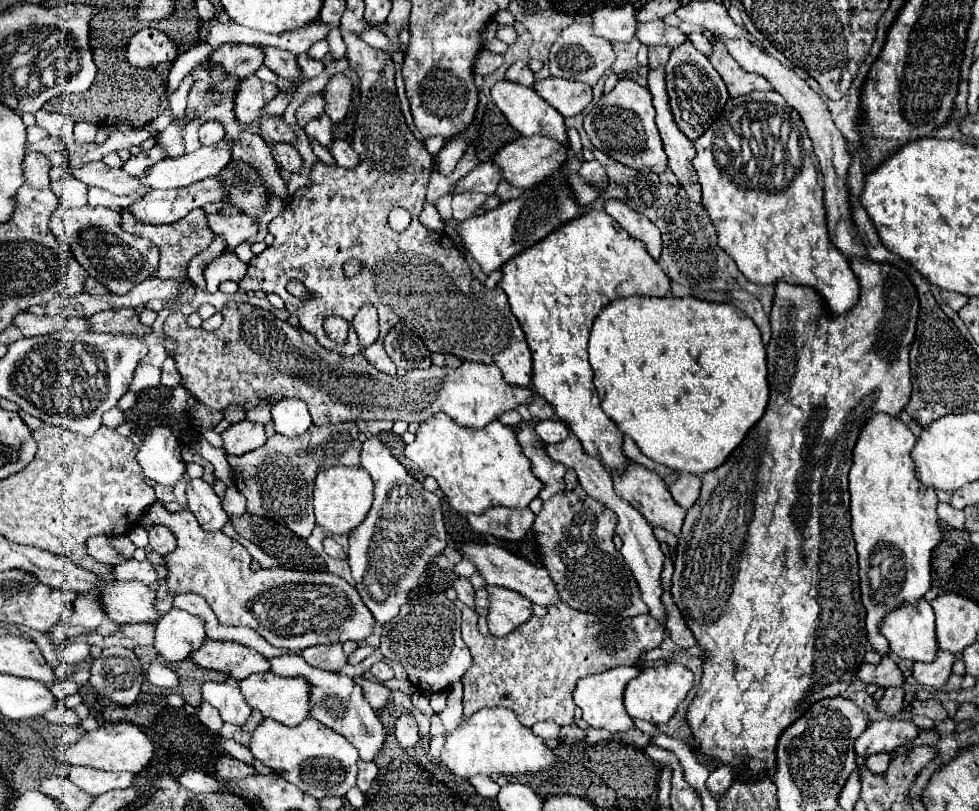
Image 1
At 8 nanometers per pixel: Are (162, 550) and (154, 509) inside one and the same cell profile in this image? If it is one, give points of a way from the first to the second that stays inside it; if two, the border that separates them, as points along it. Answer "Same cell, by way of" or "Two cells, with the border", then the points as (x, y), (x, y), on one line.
Two cells, with the border (153, 526), (166, 526), (177, 539), (175, 550), (164, 557)

